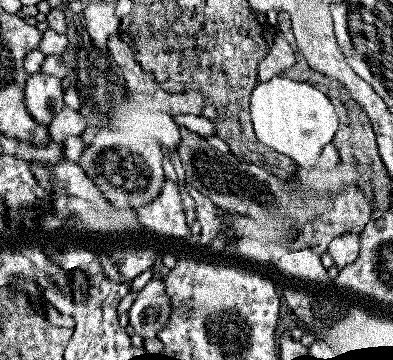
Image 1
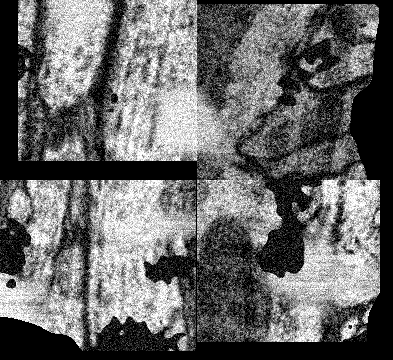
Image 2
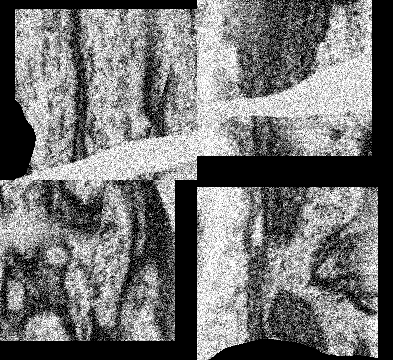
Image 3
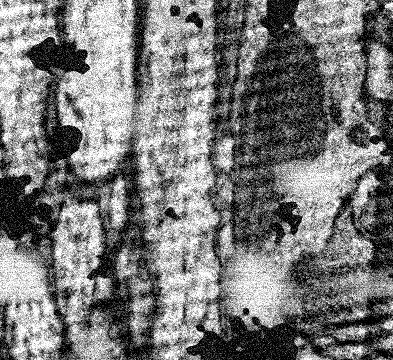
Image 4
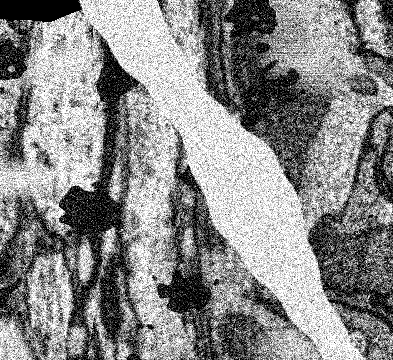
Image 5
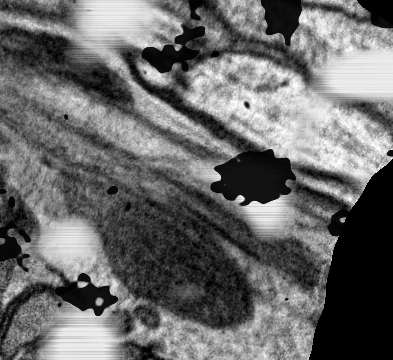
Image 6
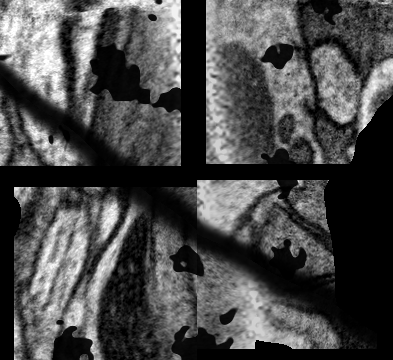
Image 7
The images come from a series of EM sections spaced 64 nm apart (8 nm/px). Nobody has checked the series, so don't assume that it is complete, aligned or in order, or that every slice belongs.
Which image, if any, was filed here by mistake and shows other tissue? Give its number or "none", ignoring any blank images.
1

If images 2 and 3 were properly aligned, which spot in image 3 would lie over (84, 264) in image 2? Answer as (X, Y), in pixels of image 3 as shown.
(160, 250)

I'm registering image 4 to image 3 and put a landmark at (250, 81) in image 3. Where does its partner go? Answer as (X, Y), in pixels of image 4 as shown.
(241, 174)

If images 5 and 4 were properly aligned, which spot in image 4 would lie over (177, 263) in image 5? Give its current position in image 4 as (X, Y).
(210, 261)

